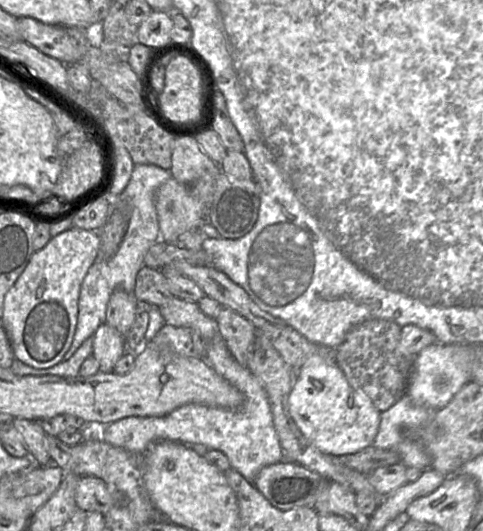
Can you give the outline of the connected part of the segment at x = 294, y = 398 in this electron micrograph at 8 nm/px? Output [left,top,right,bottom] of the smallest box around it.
[289,356,381,456]

